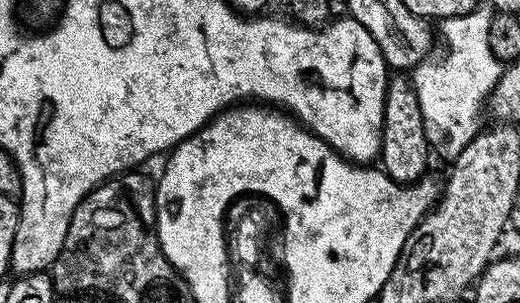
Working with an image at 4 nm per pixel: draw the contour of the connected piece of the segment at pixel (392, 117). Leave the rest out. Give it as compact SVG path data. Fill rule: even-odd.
M396 73L388 80L382 117L382 145L378 156L379 166L395 183L413 184L425 178L430 158L426 129L423 128L422 108L407 74Z

